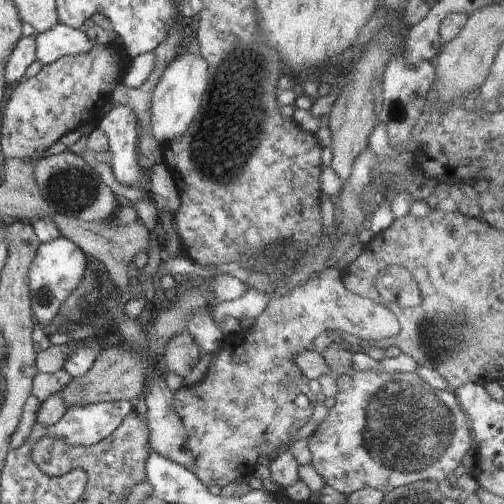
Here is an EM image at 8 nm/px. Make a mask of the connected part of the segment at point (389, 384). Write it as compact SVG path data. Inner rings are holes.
M351 367L336 381L334 406L329 408L324 422L308 438L311 464L327 486L345 495L361 488L375 488L387 493L418 481L439 483L452 478L454 469L472 447L473 434L469 419L463 414L458 398L451 390L433 389L417 372L386 374L376 370L362 372Z

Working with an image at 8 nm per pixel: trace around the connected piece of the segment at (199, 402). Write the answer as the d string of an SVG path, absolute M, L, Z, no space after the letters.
M326 266L322 273L294 288L289 294L270 300L252 326L224 336L220 347L210 356L211 361L201 382L190 387L183 386L174 392L173 408L187 431L185 446L193 457L192 472L207 488L211 485L223 488L240 479L250 478L261 455L271 456L271 450L275 448L286 450L290 438L309 423L313 406L298 408L295 399L299 394L308 398L314 396L308 389L309 380L302 376L293 361L296 355L311 350L322 332L341 330L356 342L386 340L399 333L398 319L390 309L383 303L350 292L342 284L342 271L343 268Z

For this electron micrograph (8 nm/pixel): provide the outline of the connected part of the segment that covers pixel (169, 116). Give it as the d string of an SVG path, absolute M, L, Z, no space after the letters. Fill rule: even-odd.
M191 51L180 52L179 56L167 67L162 79L153 91L151 101L151 124L154 140L168 143L178 140L188 130L194 120L207 88L208 74L206 62L201 55Z

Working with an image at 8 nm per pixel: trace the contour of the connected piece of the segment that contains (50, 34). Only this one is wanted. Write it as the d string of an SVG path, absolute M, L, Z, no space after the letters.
M57 23L34 38L36 60L43 65L53 64L65 56L80 55L93 49L86 32Z

